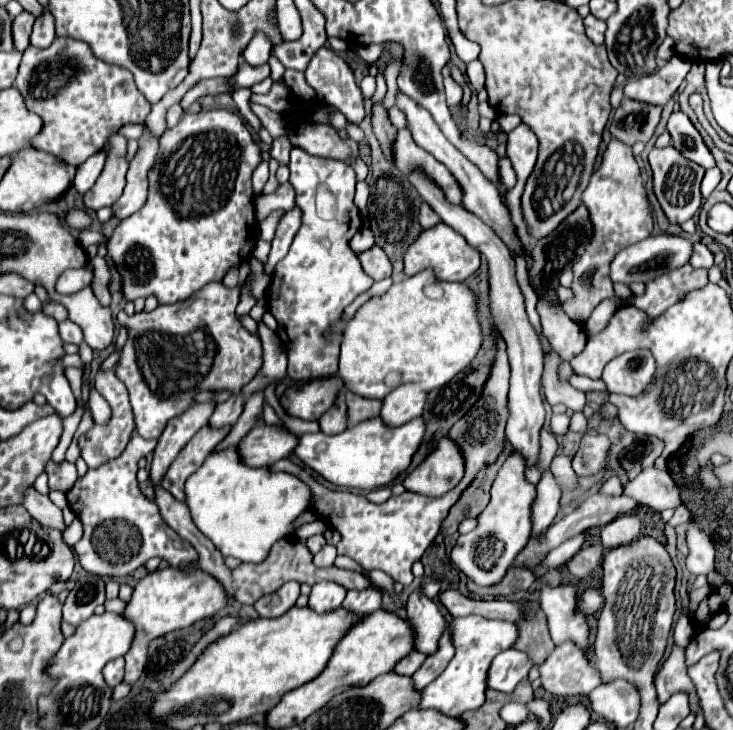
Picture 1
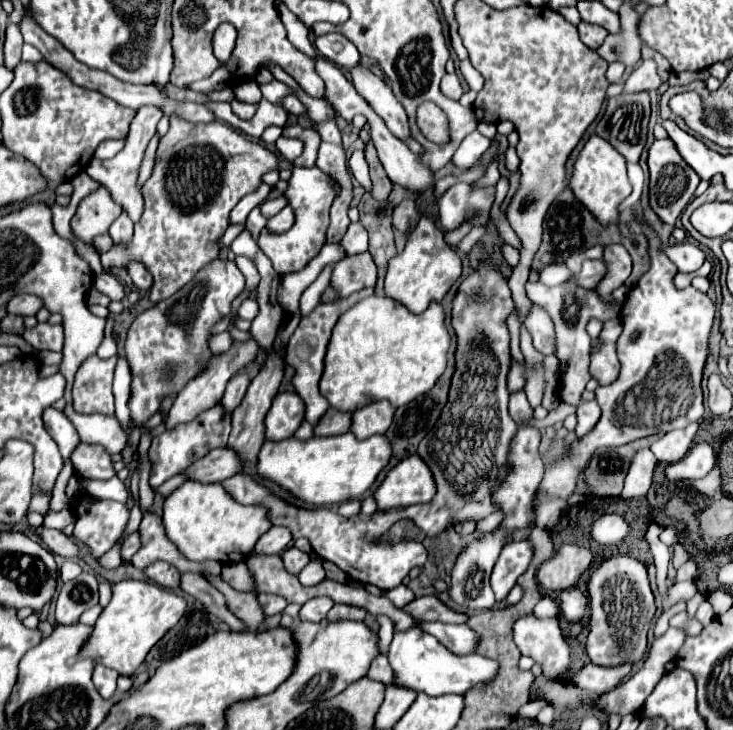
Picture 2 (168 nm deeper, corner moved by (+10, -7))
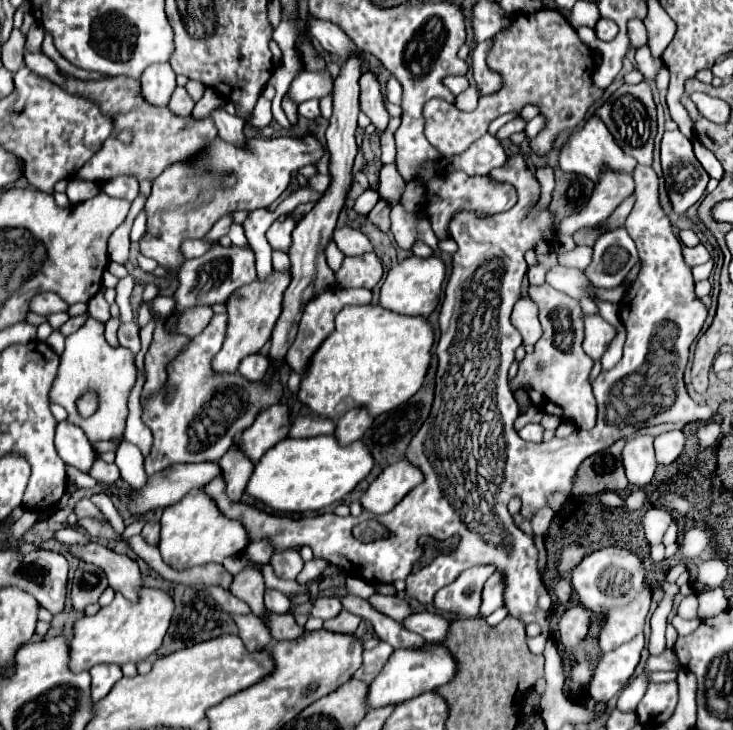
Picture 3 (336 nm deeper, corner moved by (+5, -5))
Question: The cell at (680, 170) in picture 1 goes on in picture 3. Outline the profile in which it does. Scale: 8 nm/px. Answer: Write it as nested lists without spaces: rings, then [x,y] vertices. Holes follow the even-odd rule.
[[[666,131],[662,137],[662,171],[676,213],[686,213],[704,195],[710,179],[680,131]]]

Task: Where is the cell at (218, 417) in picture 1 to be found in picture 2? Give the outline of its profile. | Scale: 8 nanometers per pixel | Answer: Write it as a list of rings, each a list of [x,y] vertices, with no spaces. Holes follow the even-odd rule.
[[[239,373],[239,375],[235,375],[231,381],[229,381],[229,385],[227,385],[227,389],[225,389],[225,395],[221,397],[221,407],[225,409],[225,411],[229,411],[229,413],[233,413],[235,411],[235,407],[241,403],[241,399],[245,397],[245,391],[247,391],[247,387],[249,387],[249,377],[245,375],[245,373]]]

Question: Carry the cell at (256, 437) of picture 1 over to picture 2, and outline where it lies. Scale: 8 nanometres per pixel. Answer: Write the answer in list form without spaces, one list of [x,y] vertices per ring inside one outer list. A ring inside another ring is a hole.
[[[219,447],[209,451],[209,455],[195,461],[187,469],[189,479],[203,483],[213,483],[213,481],[221,483],[241,471],[243,471],[243,459],[231,447]]]

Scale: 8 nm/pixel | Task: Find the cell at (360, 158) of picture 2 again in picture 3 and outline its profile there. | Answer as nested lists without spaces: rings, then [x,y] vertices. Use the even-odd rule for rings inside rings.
[[[368,189],[368,191],[364,191],[355,201],[354,205],[352,205],[352,209],[358,213],[358,215],[362,215],[362,217],[366,217],[372,209],[374,209],[374,205],[378,203],[380,199],[379,193],[376,191],[372,191],[372,189]]]

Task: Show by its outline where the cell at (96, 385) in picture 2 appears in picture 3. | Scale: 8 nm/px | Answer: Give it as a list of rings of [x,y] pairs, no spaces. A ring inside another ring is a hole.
[[[86,393],[86,397],[82,397],[82,401],[77,401],[77,410],[83,417],[89,417],[96,411],[96,401],[94,401],[94,393]]]

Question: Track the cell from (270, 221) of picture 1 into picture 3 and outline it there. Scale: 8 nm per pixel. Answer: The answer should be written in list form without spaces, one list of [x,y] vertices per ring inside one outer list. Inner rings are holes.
[[[316,175],[316,177],[310,177],[310,189],[316,189],[316,191],[326,191],[332,183],[332,177],[330,175]]]

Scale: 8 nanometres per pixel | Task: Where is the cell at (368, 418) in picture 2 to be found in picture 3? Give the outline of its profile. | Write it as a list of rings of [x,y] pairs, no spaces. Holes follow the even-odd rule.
[[[350,409],[336,421],[334,437],[340,445],[350,445],[362,437],[362,433],[370,427],[372,417],[366,413],[366,409]]]

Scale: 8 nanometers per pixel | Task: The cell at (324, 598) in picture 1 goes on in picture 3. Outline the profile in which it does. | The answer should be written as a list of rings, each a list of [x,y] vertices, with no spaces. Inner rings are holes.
[[[320,597],[314,607],[310,609],[312,617],[320,617],[320,619],[332,619],[342,611],[342,603],[340,597]]]

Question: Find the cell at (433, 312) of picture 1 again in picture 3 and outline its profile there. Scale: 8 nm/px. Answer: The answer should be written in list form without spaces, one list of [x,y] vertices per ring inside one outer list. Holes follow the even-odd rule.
[[[380,305],[344,307],[334,319],[334,331],[310,357],[306,375],[300,379],[298,401],[332,421],[354,407],[364,407],[378,417],[408,401],[422,387],[432,345],[434,331],[422,317],[398,315]]]

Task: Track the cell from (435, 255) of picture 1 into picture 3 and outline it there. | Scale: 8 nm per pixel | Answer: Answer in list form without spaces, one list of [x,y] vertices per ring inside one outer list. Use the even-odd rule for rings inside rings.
[[[434,255],[428,257],[428,259],[406,257],[402,263],[394,265],[388,271],[386,281],[382,283],[382,289],[380,289],[380,305],[384,309],[400,313],[400,315],[428,317],[436,309],[436,305],[440,301],[444,275],[446,275],[446,267],[444,267],[440,257],[434,257]]]

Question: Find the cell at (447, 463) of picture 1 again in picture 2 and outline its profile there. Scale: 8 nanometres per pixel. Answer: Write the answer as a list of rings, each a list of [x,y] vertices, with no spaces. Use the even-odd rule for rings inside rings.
[[[411,455],[387,473],[383,483],[375,491],[375,499],[379,509],[391,509],[397,505],[405,507],[429,503],[435,493],[437,485],[431,469],[419,455]]]

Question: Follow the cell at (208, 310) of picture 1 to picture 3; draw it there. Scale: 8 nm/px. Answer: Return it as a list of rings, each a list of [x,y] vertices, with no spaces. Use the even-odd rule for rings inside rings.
[[[214,245],[210,251],[206,251],[202,257],[196,257],[192,261],[184,261],[184,265],[178,271],[180,287],[176,291],[176,309],[188,309],[196,305],[216,305],[230,297],[230,293],[250,281],[256,279],[256,267],[254,267],[254,251],[250,247],[238,247],[238,245]]]

